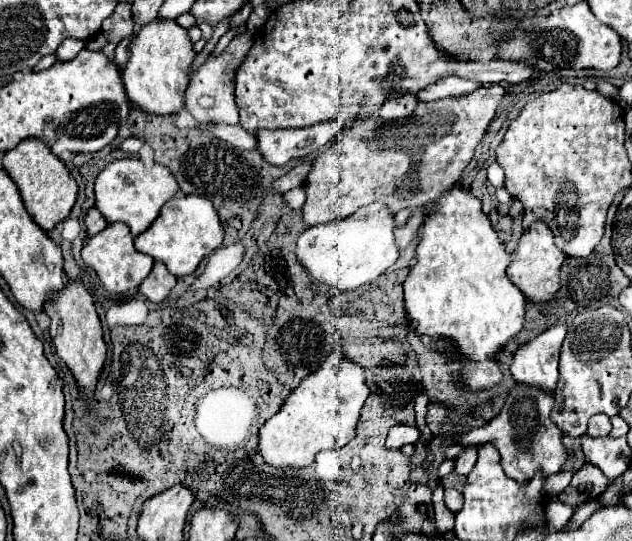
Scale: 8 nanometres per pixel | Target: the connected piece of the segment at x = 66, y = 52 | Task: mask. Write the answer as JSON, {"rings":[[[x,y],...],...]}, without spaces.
{"rings":[[[69,39],[63,45],[59,45],[59,49],[55,51],[55,57],[57,57],[57,61],[71,61],[83,47],[85,47],[85,41]]]}

